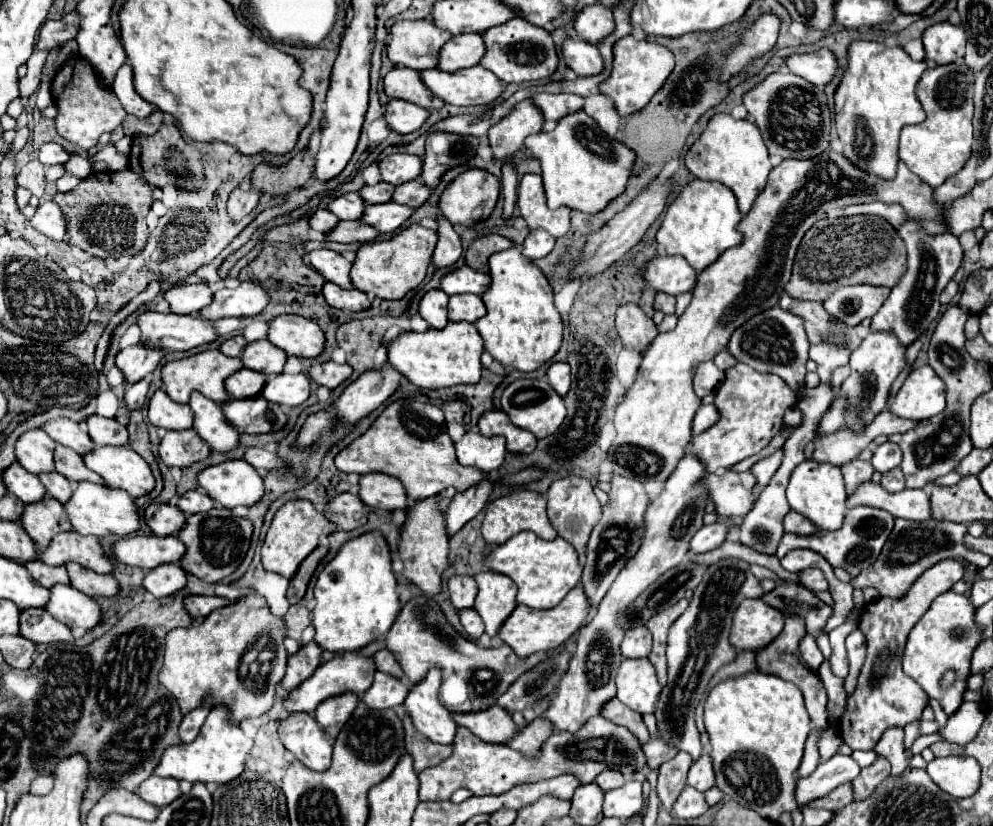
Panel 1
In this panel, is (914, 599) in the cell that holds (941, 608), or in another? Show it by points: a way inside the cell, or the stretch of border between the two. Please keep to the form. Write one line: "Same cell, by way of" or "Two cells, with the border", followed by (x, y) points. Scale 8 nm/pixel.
Two cells, with the border (904, 653), (909, 632), (911, 632), (913, 626), (917, 625), (921, 616), (927, 612), (937, 596), (950, 591)

